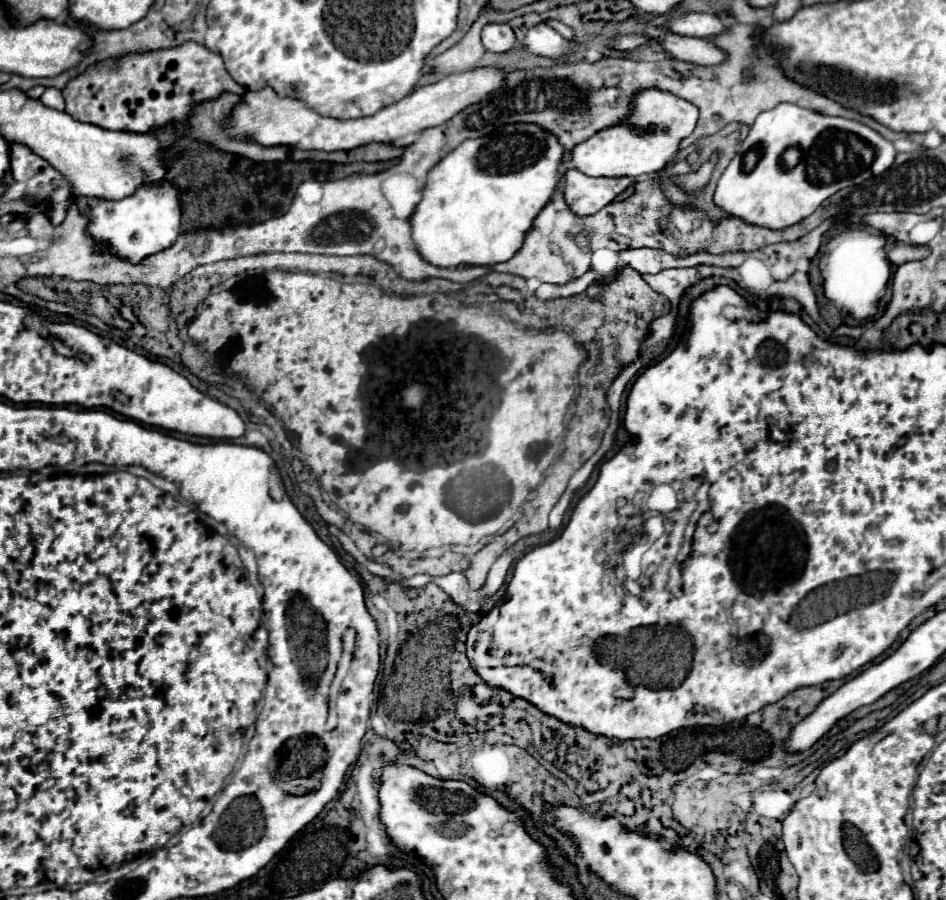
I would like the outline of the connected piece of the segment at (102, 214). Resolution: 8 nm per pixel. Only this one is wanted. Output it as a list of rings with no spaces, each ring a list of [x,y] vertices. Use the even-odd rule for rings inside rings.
[[[169,182],[161,188],[137,188],[129,200],[119,200],[113,204],[107,200],[89,200],[87,204],[87,232],[99,244],[107,244],[109,252],[121,256],[123,260],[137,262],[145,256],[157,254],[169,248],[181,232],[181,202],[177,200],[177,190]]]

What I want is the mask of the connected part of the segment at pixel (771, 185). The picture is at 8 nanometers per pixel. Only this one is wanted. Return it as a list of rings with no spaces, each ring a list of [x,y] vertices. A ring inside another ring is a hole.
[[[779,104],[757,116],[735,158],[719,178],[715,204],[747,224],[787,228],[811,216],[835,192],[885,172],[895,154],[895,146],[869,126],[825,116],[797,104]],[[791,146],[801,150],[801,160],[795,168],[785,168],[781,156]]]

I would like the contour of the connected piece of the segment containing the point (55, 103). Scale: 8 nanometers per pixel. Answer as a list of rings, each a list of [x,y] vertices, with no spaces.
[[[46,88],[45,92],[40,97],[40,100],[45,106],[49,108],[53,108],[59,111],[65,110],[65,100],[62,96],[61,91],[56,88]]]

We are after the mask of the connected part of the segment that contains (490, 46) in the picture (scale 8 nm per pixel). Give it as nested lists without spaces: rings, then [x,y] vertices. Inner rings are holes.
[[[487,24],[481,30],[481,40],[489,52],[507,52],[517,44],[517,38],[509,24]]]

